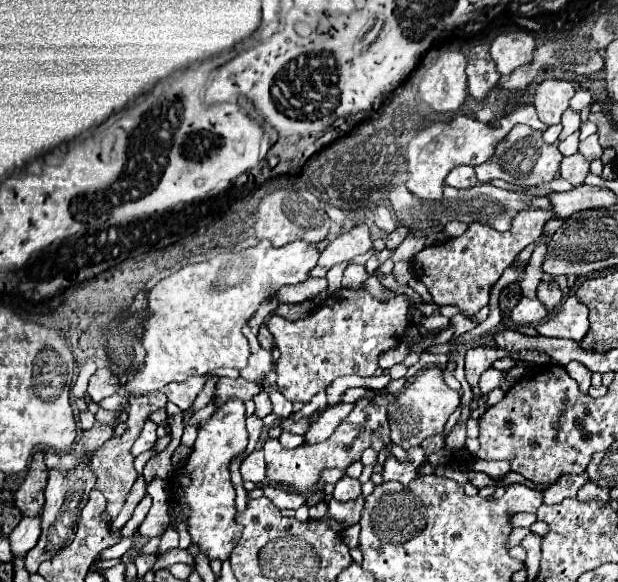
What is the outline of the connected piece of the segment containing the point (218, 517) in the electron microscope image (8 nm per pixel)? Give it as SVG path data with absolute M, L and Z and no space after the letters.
M228 400L212 418L198 428L198 438L188 460L172 476L172 500L178 504L188 526L188 534L200 552L210 560L228 560L236 540L240 540L240 524L236 524L234 486L230 482L230 462L246 450L246 414L242 400Z

